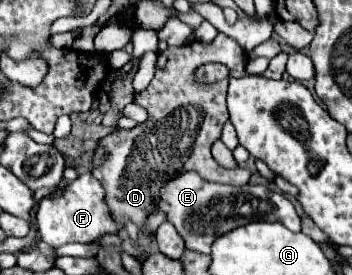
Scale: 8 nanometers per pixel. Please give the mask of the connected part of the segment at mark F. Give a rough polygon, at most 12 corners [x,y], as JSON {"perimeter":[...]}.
{"perimeter":[[80,174],[40,202],[42,240],[54,248],[120,232],[104,188]]}

